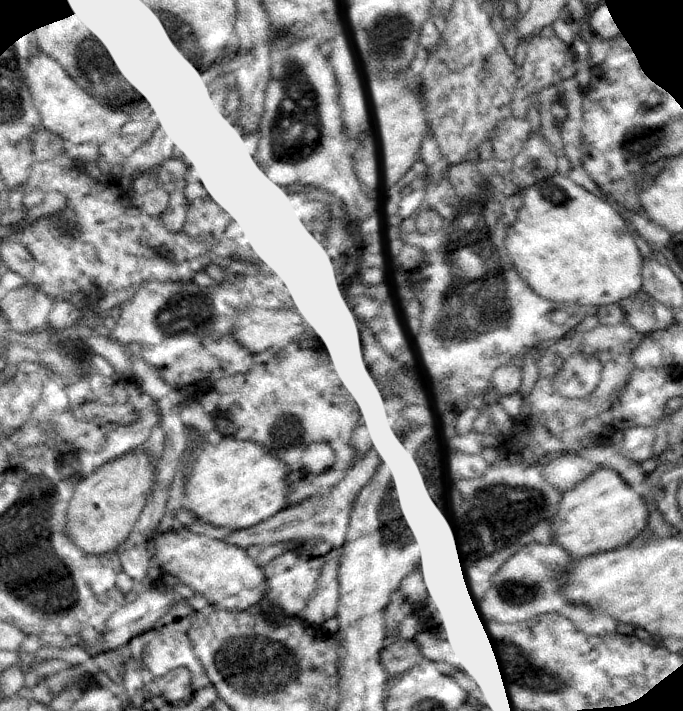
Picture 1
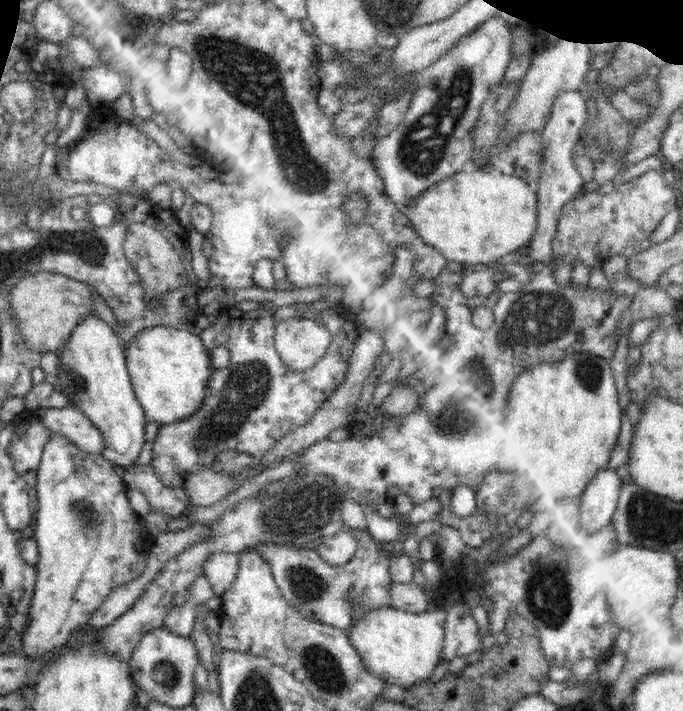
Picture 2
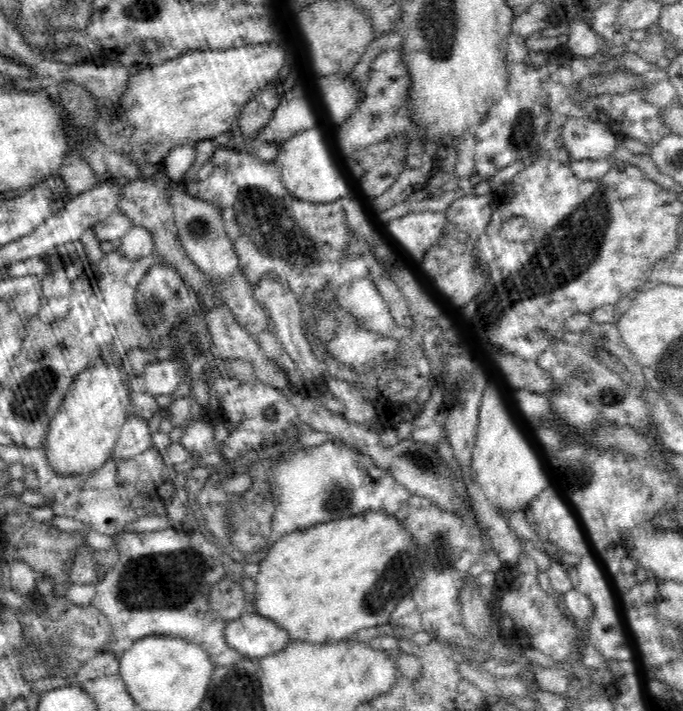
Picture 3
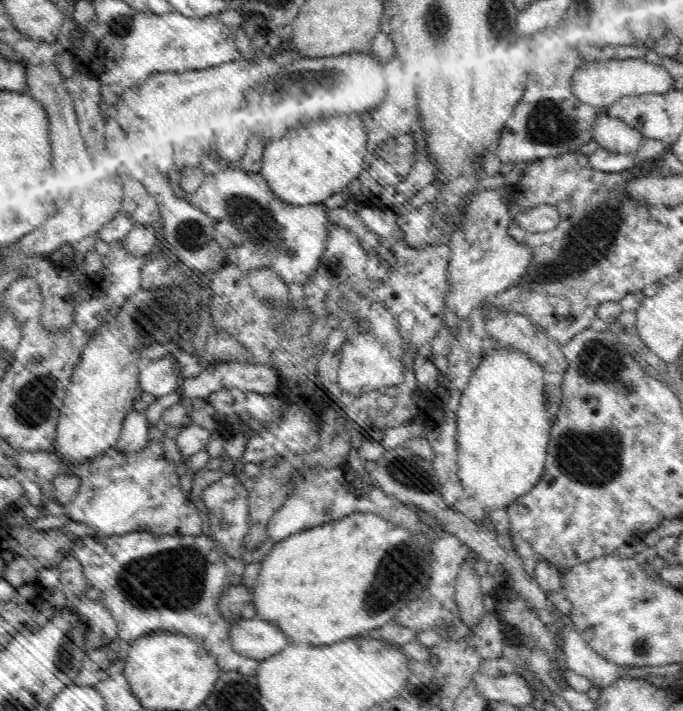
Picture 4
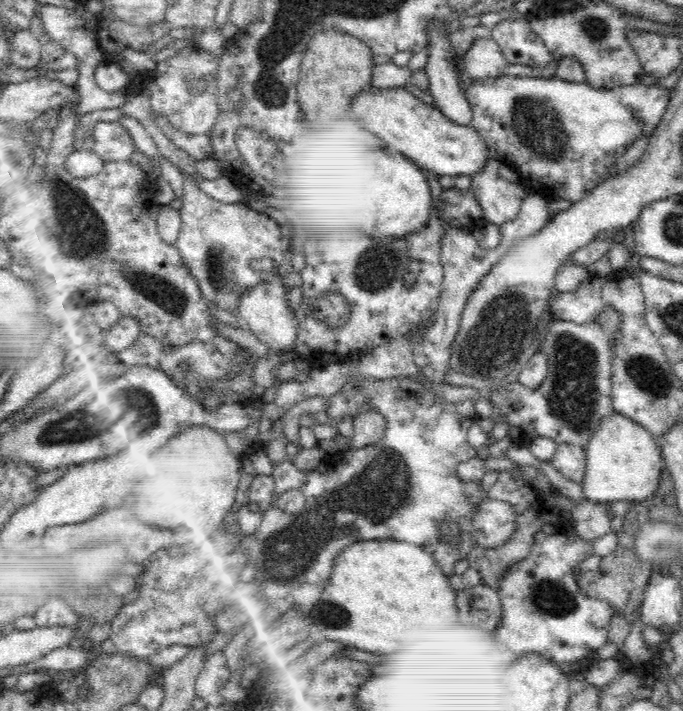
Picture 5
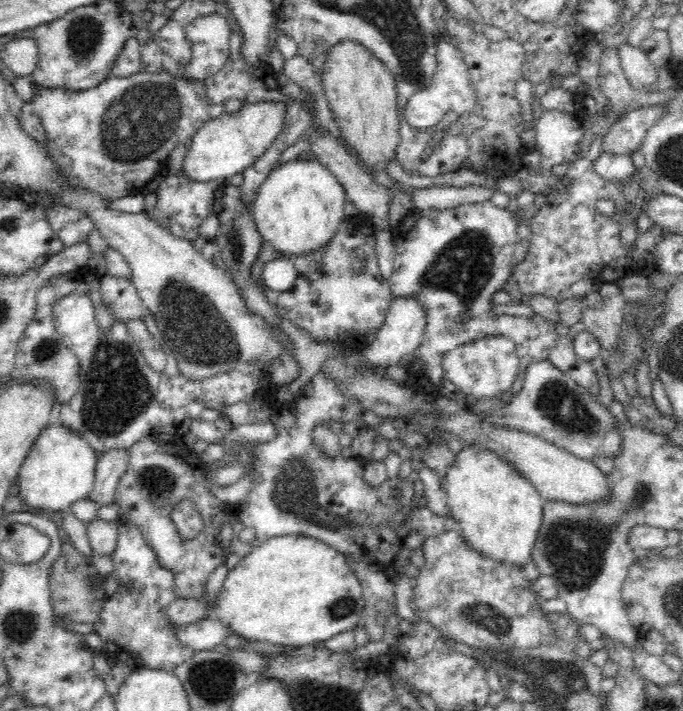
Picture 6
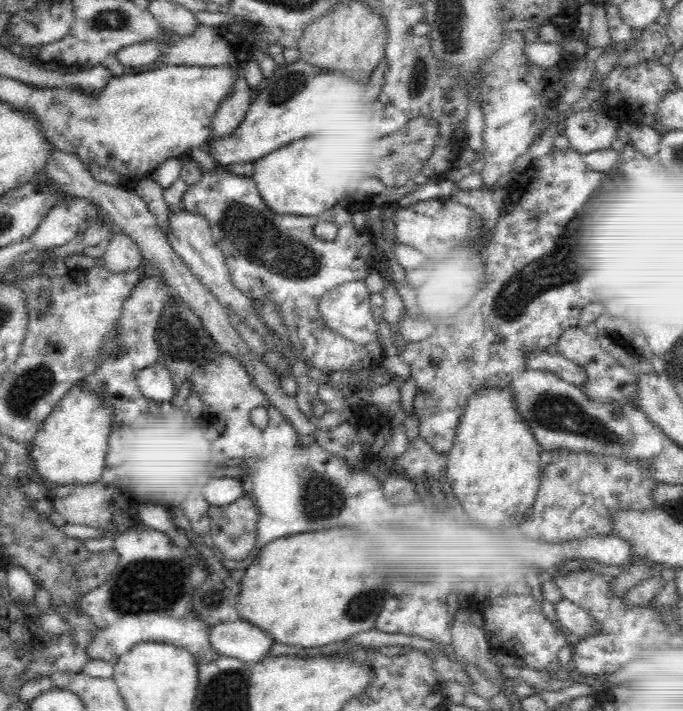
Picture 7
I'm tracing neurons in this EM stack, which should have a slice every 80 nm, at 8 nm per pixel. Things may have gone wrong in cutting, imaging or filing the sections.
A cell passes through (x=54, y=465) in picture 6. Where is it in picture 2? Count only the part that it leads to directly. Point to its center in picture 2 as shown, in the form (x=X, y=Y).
(x=404, y=647)

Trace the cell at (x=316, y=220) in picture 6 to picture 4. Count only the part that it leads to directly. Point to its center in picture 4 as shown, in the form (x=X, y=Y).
(x=320, y=159)

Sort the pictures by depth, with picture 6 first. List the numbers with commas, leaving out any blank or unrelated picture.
6, 1, 5, 2, 7, 3, 4

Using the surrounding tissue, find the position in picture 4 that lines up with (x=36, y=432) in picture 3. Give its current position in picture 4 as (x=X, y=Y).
(x=38, y=432)

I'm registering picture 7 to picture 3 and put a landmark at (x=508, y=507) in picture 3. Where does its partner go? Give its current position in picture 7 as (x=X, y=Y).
(x=489, y=517)

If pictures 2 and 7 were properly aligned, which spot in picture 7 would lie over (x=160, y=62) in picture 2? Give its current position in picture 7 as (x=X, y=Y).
(x=603, y=140)

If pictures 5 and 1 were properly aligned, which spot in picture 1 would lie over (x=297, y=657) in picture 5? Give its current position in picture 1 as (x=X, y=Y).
(x=562, y=143)

